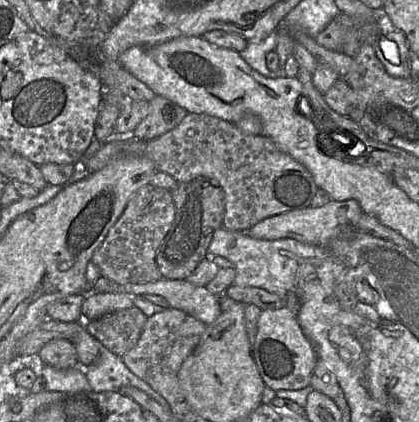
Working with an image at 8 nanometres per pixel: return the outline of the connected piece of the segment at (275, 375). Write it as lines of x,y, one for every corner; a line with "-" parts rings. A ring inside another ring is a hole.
288,307
261,310
252,357
265,387
278,390
301,390
310,385
317,362
312,342
305,336
296,314

